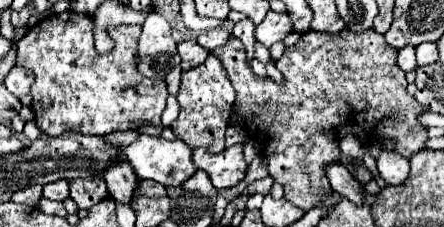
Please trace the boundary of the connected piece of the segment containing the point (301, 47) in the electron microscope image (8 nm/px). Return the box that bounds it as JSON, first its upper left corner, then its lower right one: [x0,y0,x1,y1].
[213,29,427,211]

